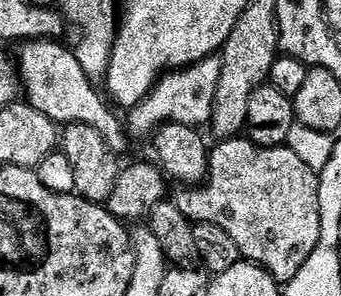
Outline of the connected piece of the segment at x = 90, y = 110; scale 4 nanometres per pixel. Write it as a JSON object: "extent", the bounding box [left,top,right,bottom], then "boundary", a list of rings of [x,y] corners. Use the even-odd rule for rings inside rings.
{"extent":[17,37,128,155],"boundary":[[[42,37],[36,41],[25,41],[18,46],[17,72],[22,96],[26,104],[32,105],[41,115],[49,115],[60,127],[85,123],[101,131],[101,137],[117,155],[123,155],[127,149],[128,130],[116,110],[103,102],[104,94],[98,93],[96,82],[85,75],[81,63],[77,63],[74,48],[67,49],[60,40]],[[27,96],[27,97],[26,97]],[[103,96],[103,97],[102,97]],[[111,109],[112,110],[111,110]]]}

